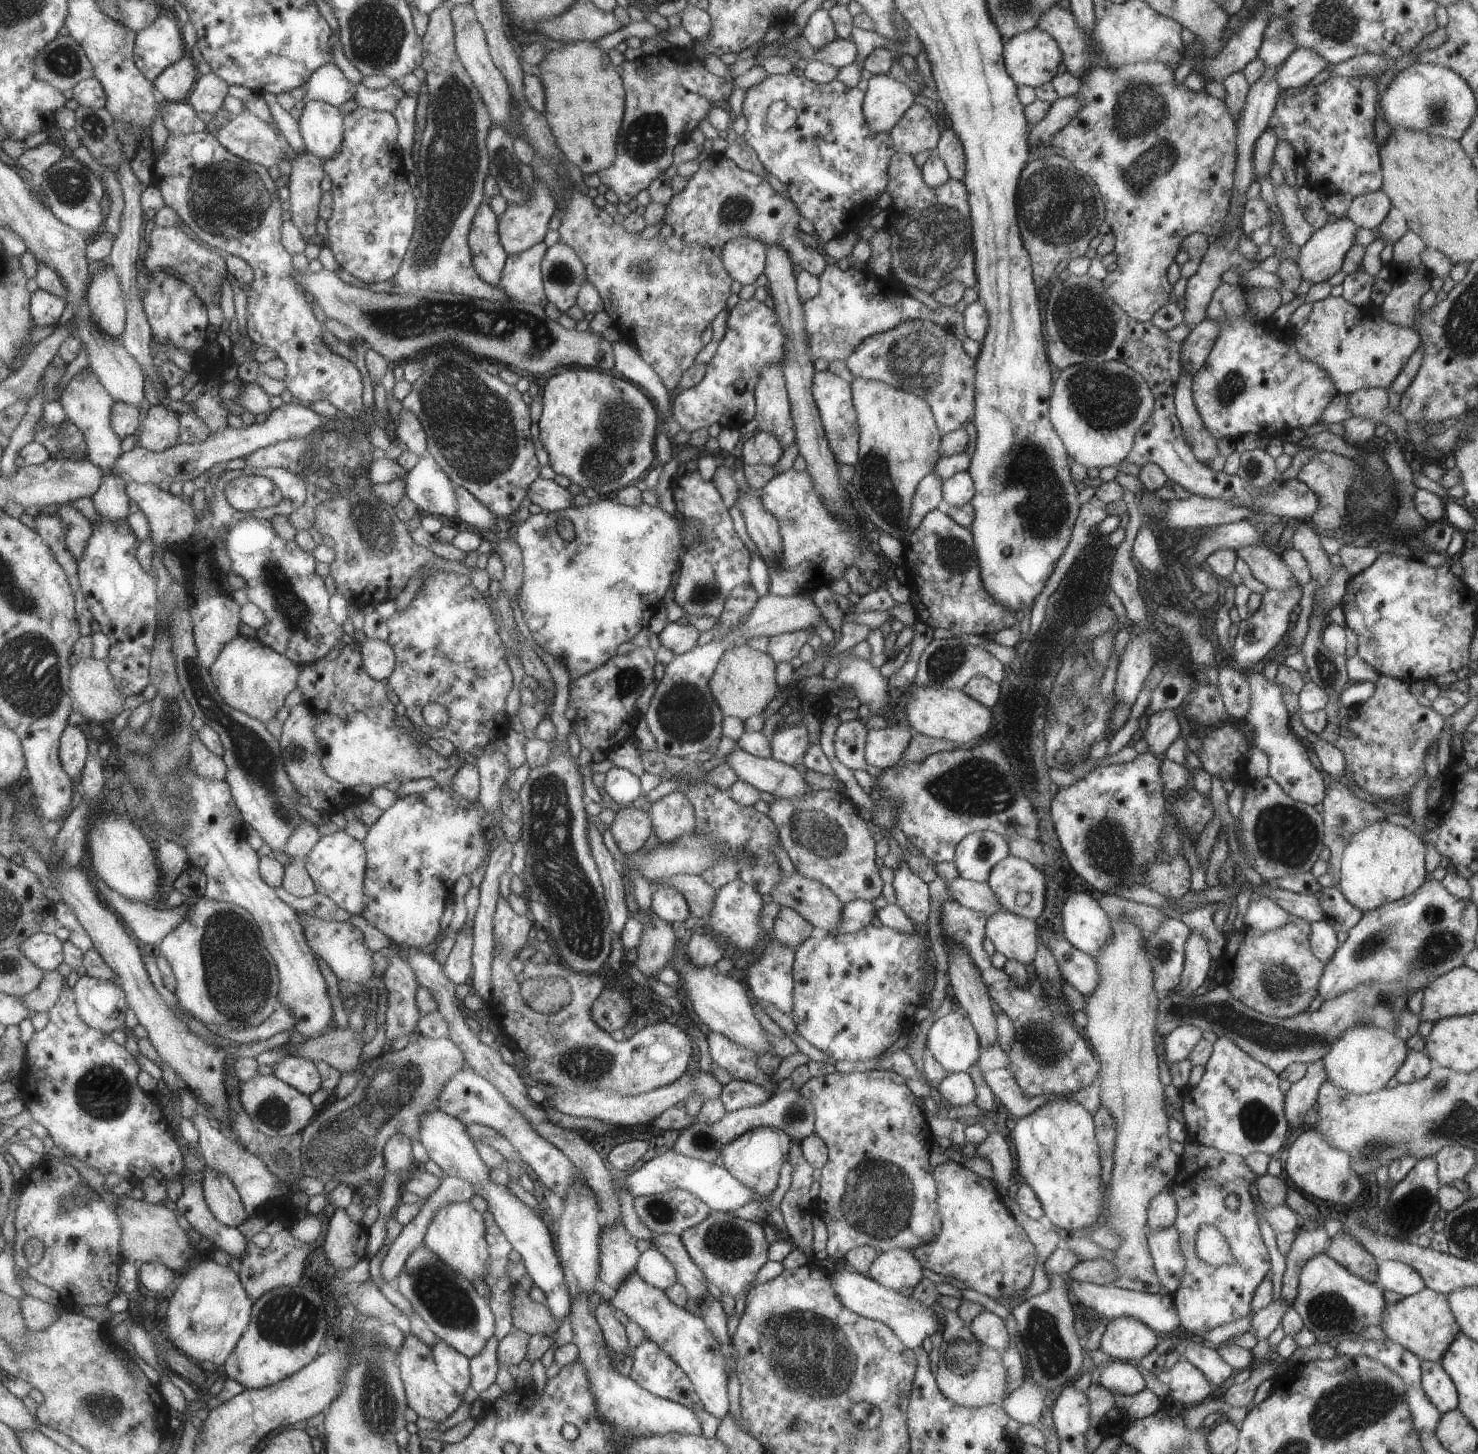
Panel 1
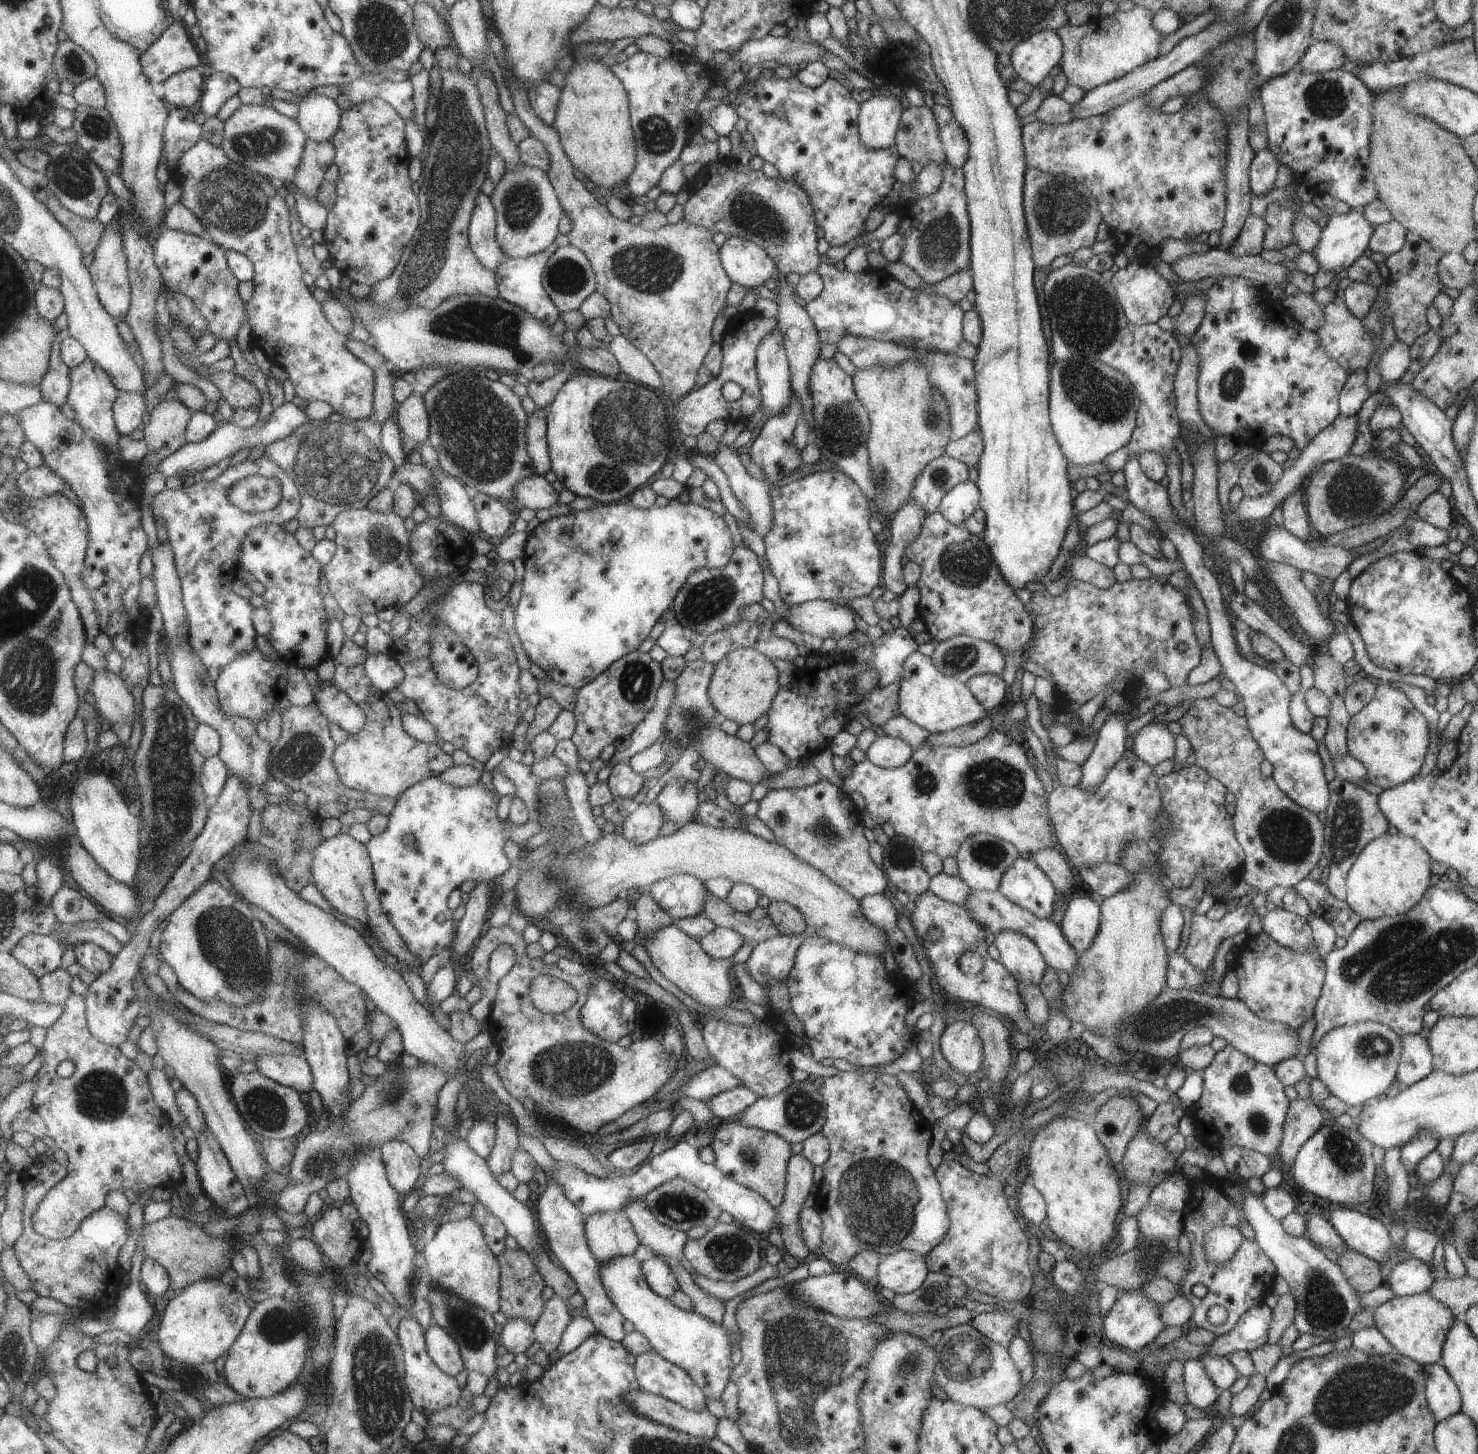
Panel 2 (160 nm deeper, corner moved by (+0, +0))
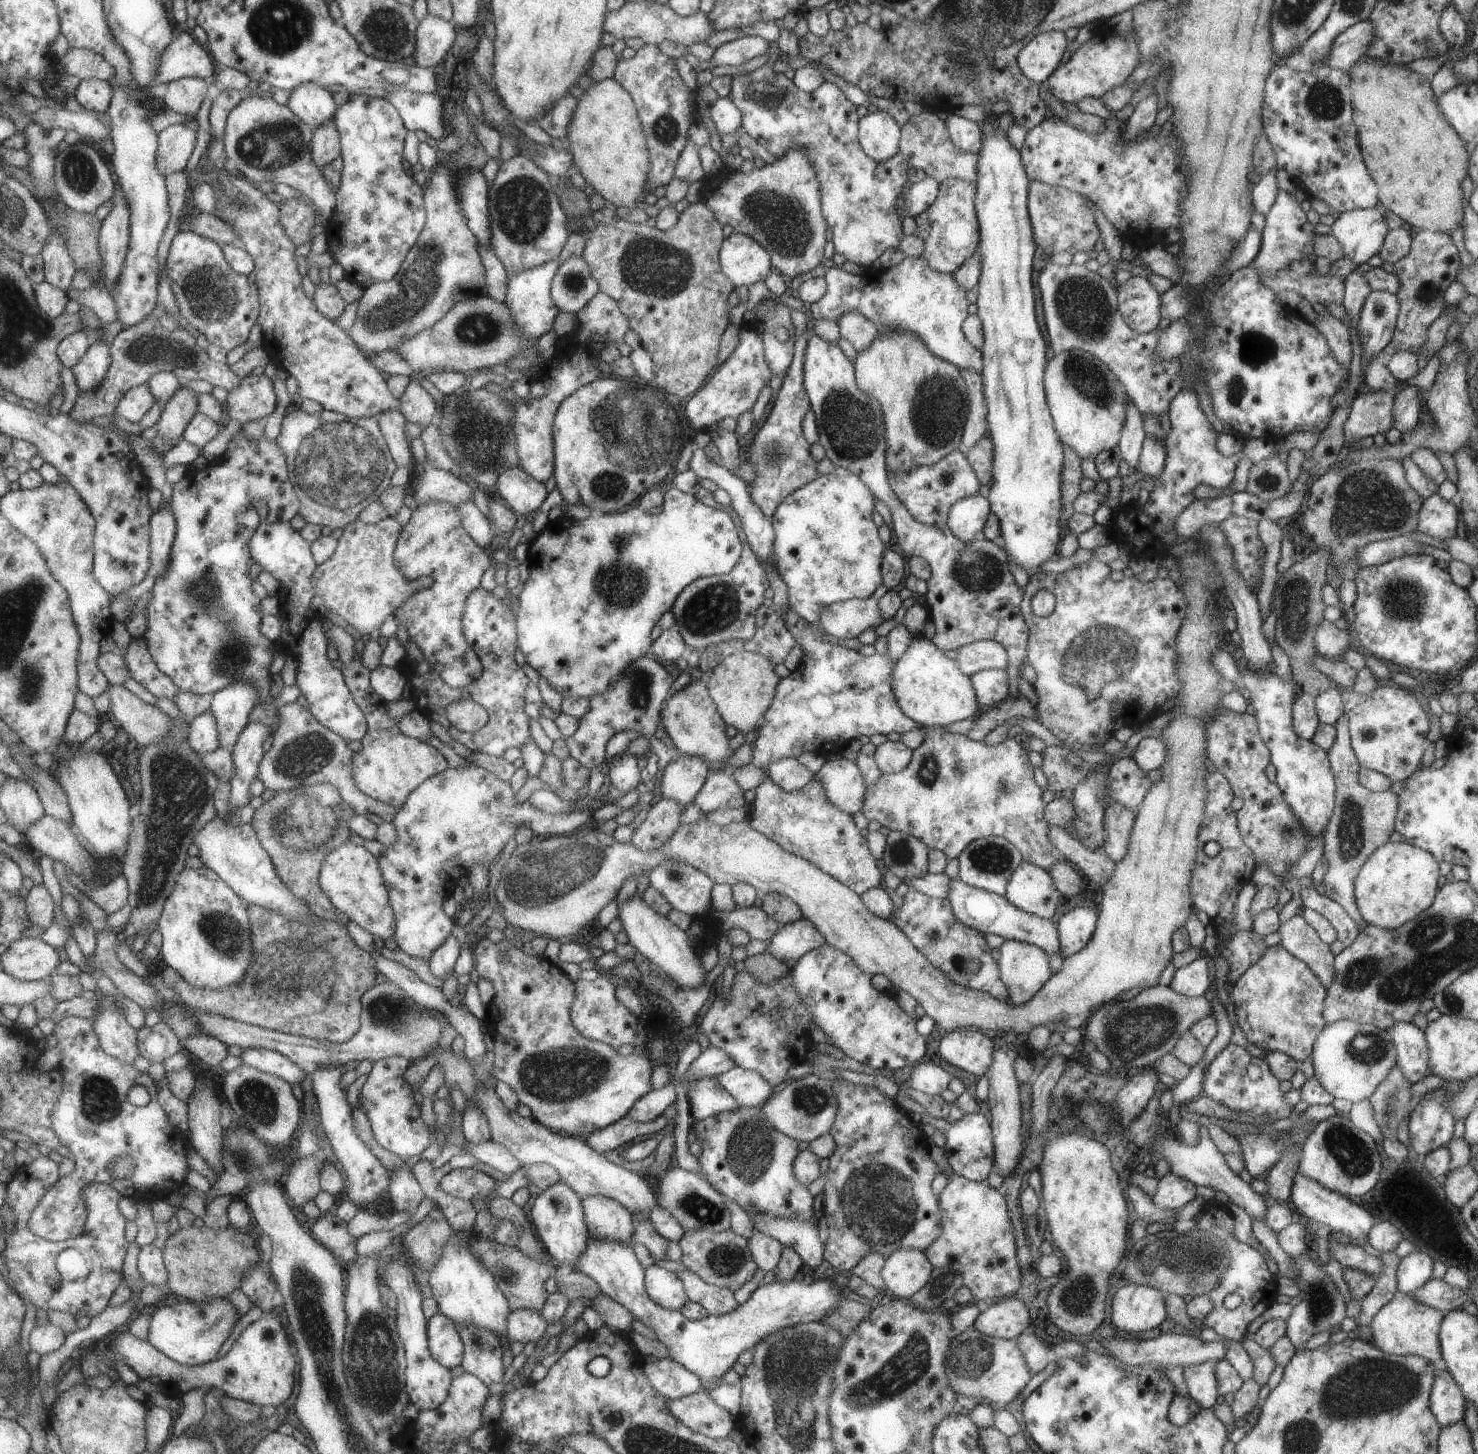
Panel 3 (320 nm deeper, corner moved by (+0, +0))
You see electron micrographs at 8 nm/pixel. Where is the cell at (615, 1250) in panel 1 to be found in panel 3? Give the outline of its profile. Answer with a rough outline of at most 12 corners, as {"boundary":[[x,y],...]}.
{"boundary":[[581,1196],[588,1234],[633,1245],[632,1214],[604,1196]]}

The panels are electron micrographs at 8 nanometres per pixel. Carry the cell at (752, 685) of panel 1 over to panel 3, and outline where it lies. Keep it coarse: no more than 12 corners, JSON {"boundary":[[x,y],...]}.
{"boundary":[[741,651],[713,668],[706,687],[726,726],[745,734],[780,678]]}

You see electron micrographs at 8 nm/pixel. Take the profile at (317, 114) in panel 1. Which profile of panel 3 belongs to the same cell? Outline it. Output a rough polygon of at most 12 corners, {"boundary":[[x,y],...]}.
{"boundary":[[305,83],[288,105],[314,129],[335,116],[331,89]]}

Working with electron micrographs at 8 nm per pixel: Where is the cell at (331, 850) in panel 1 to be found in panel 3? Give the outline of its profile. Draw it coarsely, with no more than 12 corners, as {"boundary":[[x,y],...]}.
{"boundary":[[347,841],[321,865],[321,890],[374,940],[395,919],[377,859]]}

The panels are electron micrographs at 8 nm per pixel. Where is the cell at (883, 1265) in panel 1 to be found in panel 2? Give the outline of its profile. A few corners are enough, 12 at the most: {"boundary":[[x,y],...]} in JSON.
{"boundary":[[923,1255],[882,1257],[876,1278],[895,1295],[913,1292],[928,1271]]}

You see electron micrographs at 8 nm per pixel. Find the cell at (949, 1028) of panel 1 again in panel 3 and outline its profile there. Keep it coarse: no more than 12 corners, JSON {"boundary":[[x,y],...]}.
{"boundary":[[973,1027],[941,1037],[937,1053],[973,1076],[992,1063],[992,1036]]}

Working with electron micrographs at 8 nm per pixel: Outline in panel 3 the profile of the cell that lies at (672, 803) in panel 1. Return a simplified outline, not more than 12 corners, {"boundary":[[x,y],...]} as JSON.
{"boundary":[[678,754],[661,773],[660,792],[684,808],[699,792],[708,764]]}

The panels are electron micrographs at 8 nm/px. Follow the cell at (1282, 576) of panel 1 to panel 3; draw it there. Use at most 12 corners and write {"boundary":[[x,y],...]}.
{"boundary":[[1327,618],[1313,637],[1316,652],[1341,658],[1351,647],[1347,630]]}

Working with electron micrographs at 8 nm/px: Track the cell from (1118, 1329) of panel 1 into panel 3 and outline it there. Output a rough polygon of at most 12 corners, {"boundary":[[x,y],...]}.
{"boundary":[[1128,1283],[1113,1295],[1117,1334],[1145,1332],[1167,1316],[1164,1293]]}

